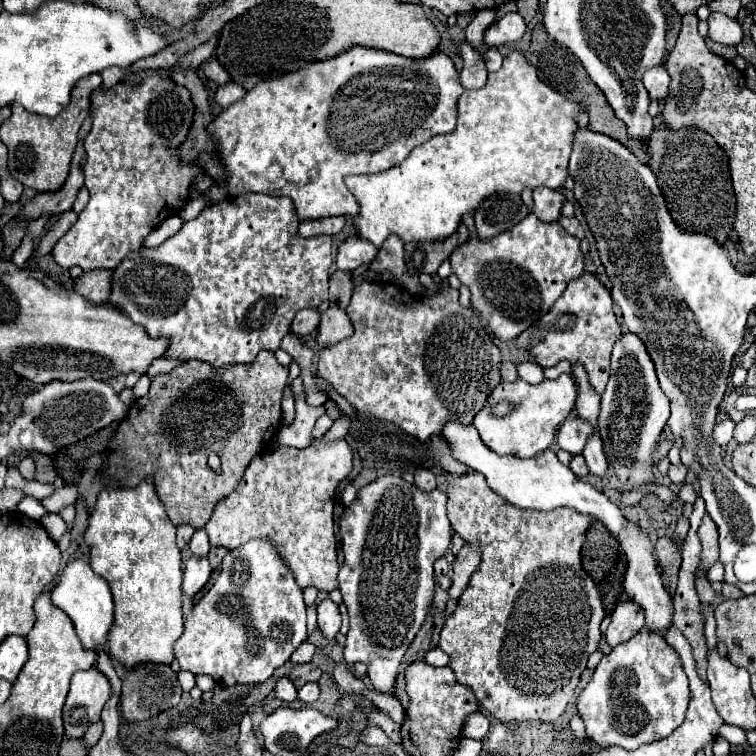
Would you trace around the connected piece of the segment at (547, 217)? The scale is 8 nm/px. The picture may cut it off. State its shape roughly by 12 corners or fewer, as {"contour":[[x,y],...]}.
{"contour":[[548,187],[534,189],[534,215],[558,221],[566,197]]}

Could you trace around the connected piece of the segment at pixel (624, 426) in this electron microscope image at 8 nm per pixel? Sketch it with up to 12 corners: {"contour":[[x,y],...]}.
{"contour":[[634,333],[612,349],[598,433],[624,489],[656,483],[670,403]]}

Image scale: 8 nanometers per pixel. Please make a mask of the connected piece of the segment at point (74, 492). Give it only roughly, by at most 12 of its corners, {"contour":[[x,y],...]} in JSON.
{"contour":[[65,485],[44,498],[48,513],[74,505],[78,498],[75,485]]}

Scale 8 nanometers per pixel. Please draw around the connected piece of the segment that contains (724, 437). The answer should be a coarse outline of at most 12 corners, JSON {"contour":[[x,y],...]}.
{"contour":[[730,419],[716,423],[714,441],[720,447],[732,439],[734,423]]}

